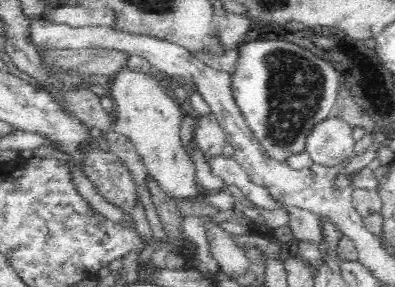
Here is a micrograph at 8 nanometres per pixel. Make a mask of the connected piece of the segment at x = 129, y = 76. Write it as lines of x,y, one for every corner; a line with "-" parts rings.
122,68
112,76
108,84
108,95
115,102
113,130
129,138
136,147
147,174
156,181
157,186
172,201
186,202
200,199
204,190
198,184
196,163
192,160
190,149
182,145
180,136
182,109
184,104
165,92
165,85
150,73

